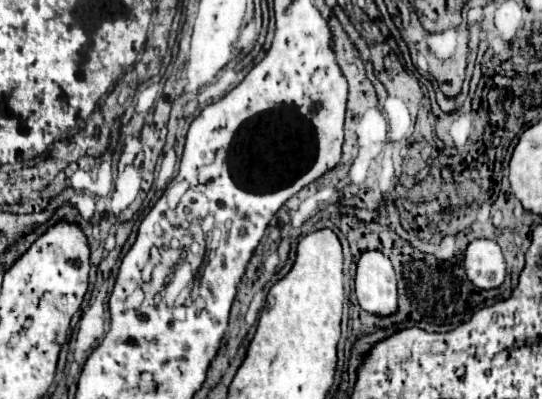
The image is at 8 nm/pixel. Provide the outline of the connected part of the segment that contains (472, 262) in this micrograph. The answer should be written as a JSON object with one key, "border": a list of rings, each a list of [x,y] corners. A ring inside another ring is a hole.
{"border":[[[474,239],[464,255],[468,279],[480,289],[500,287],[506,277],[502,249],[492,239]]]}

